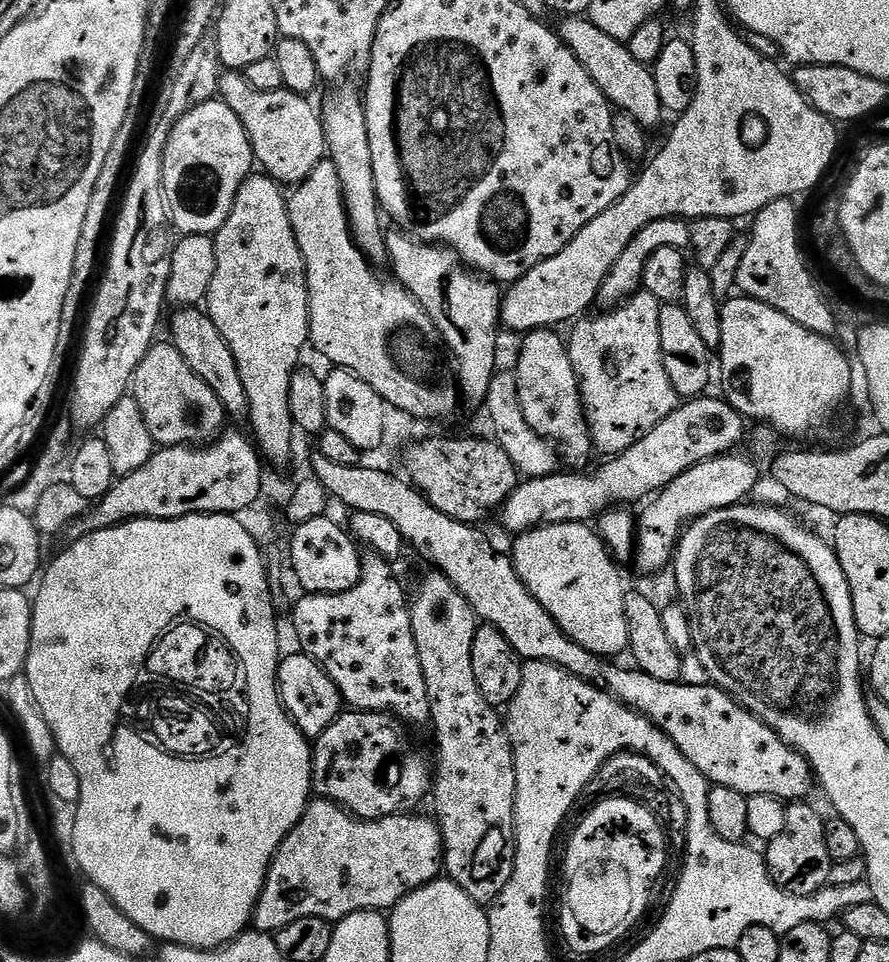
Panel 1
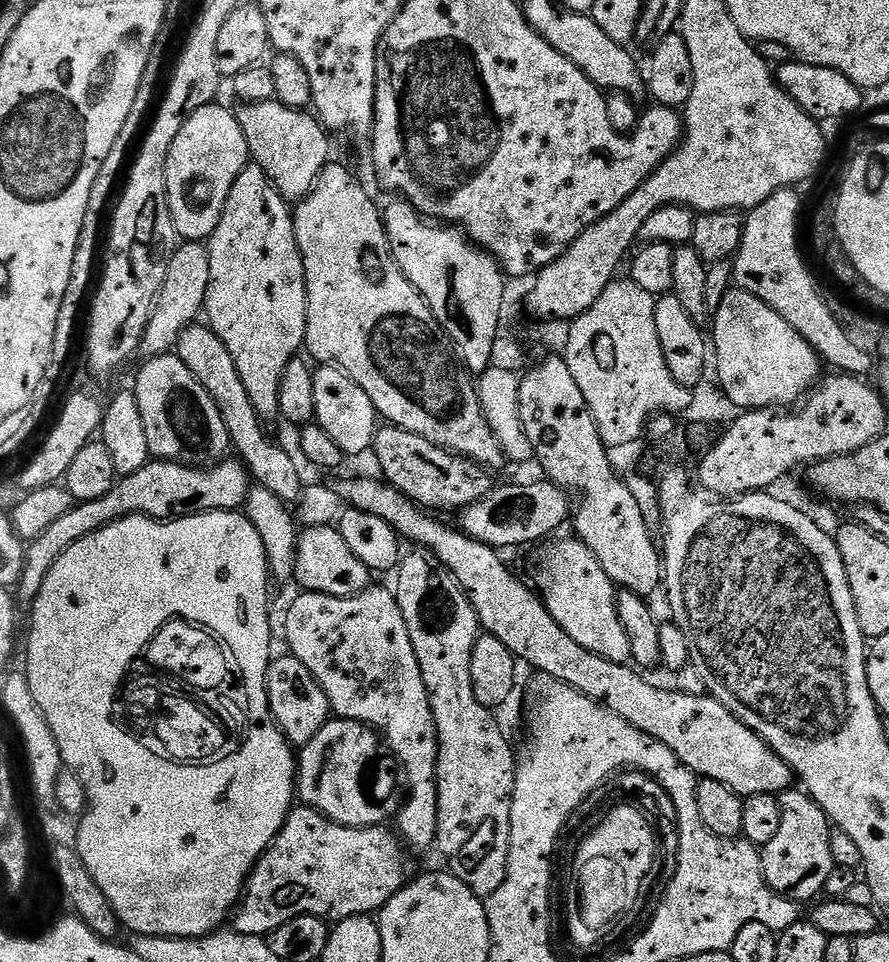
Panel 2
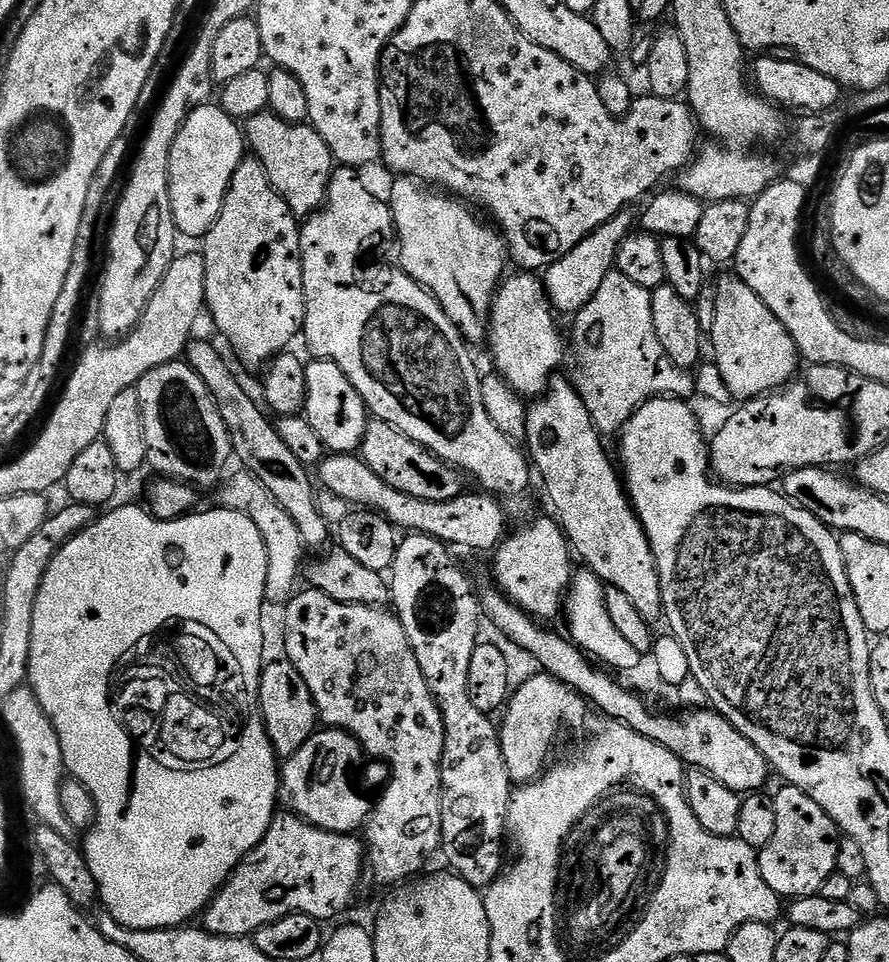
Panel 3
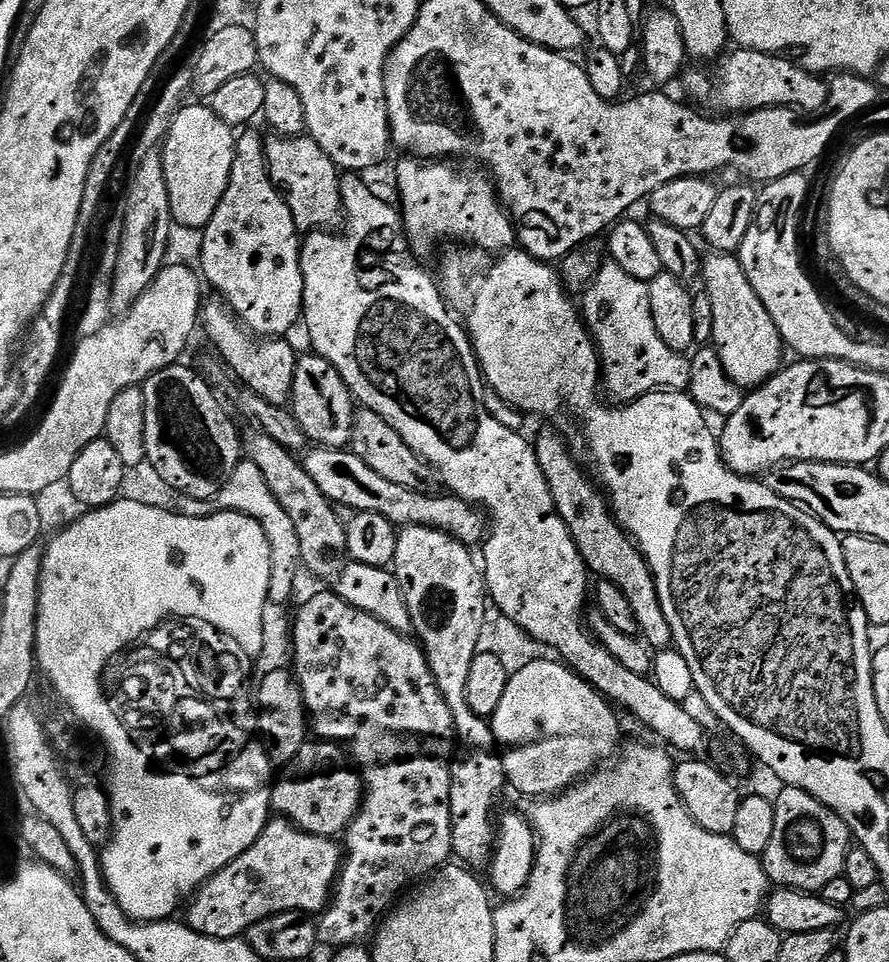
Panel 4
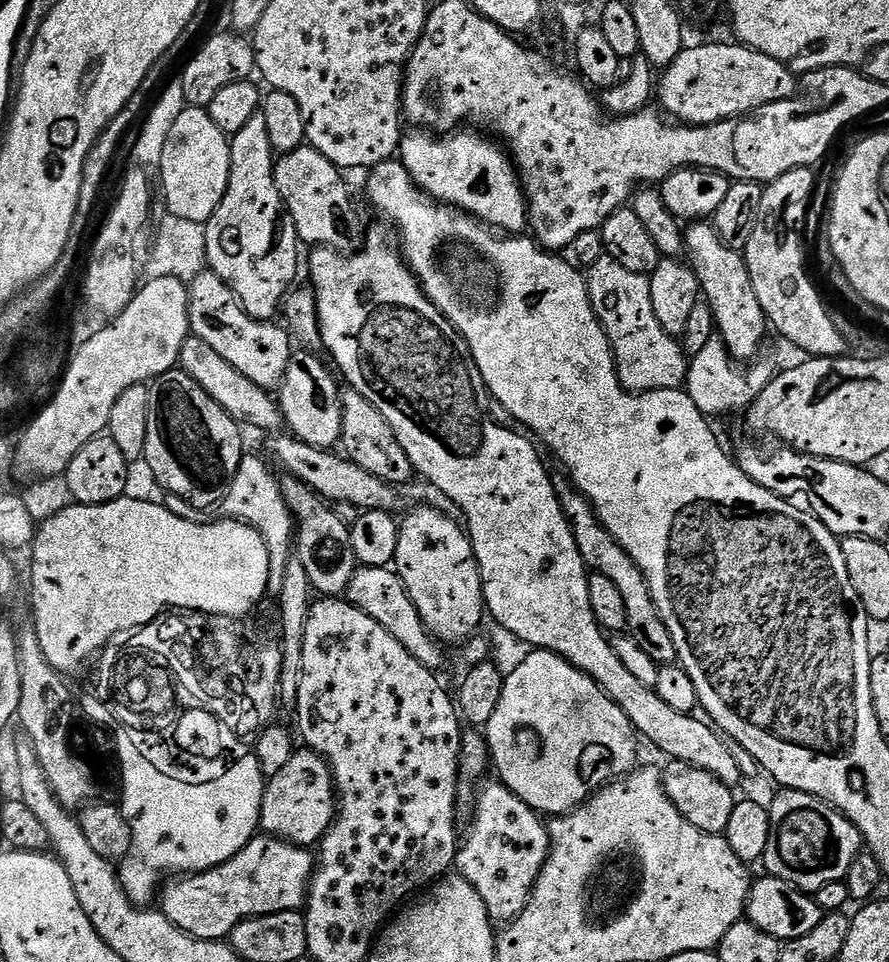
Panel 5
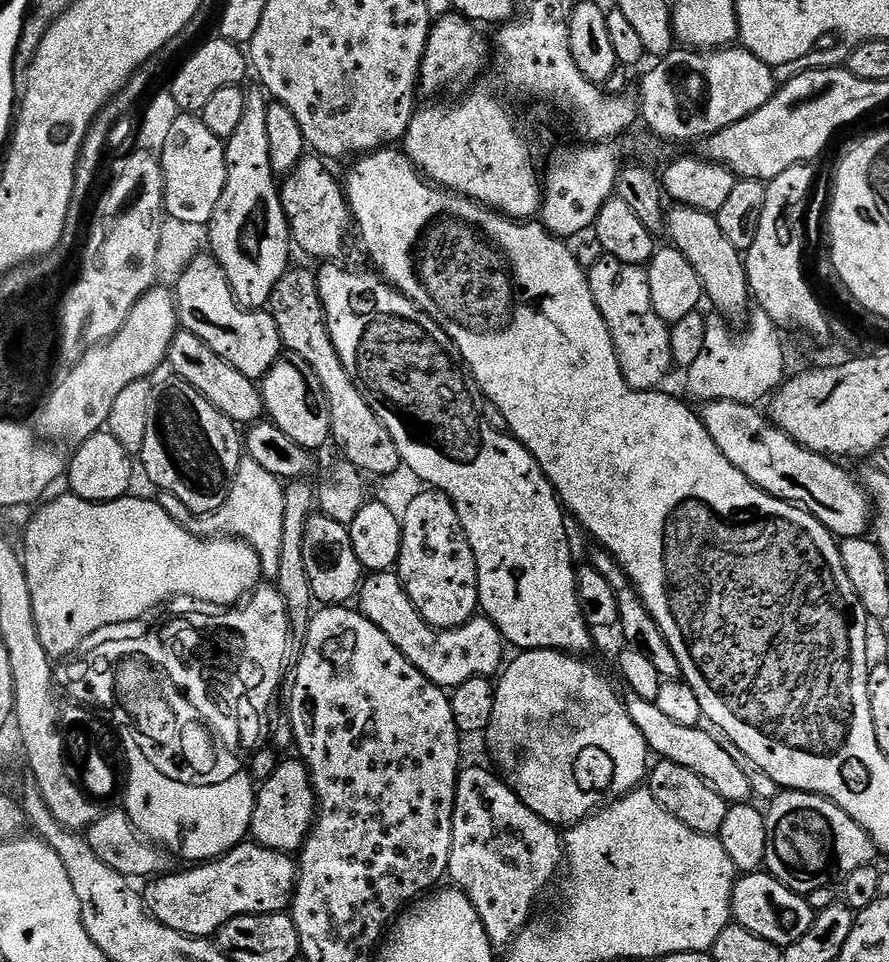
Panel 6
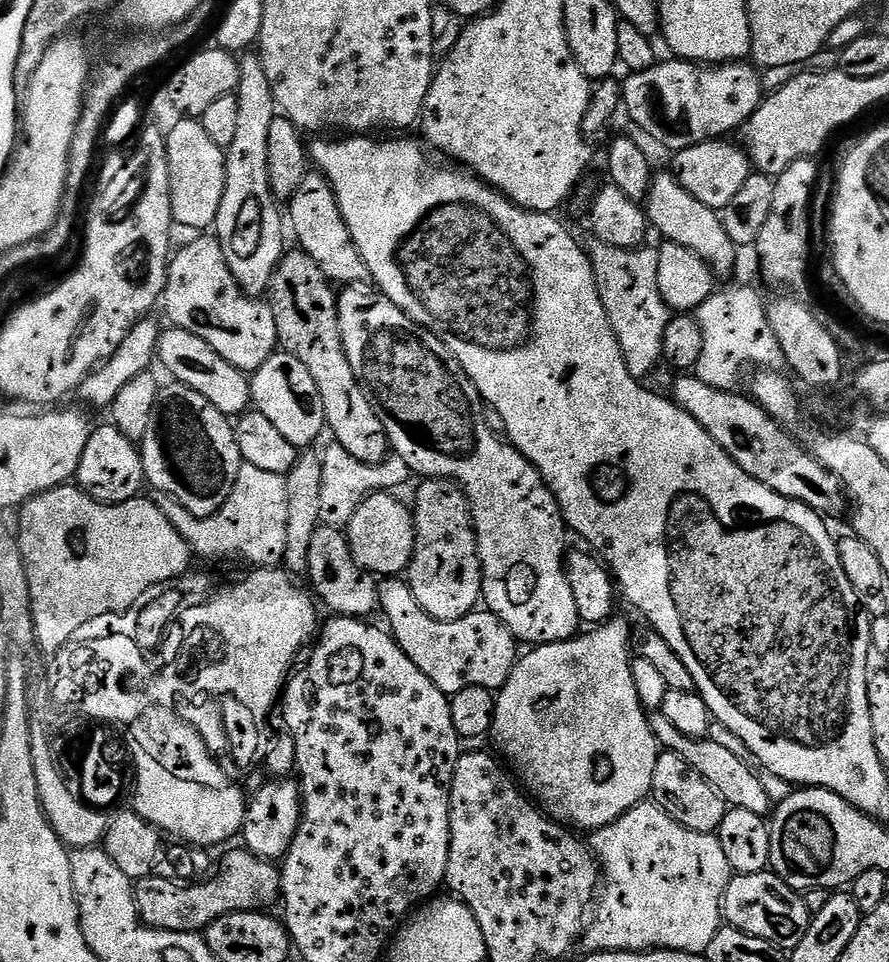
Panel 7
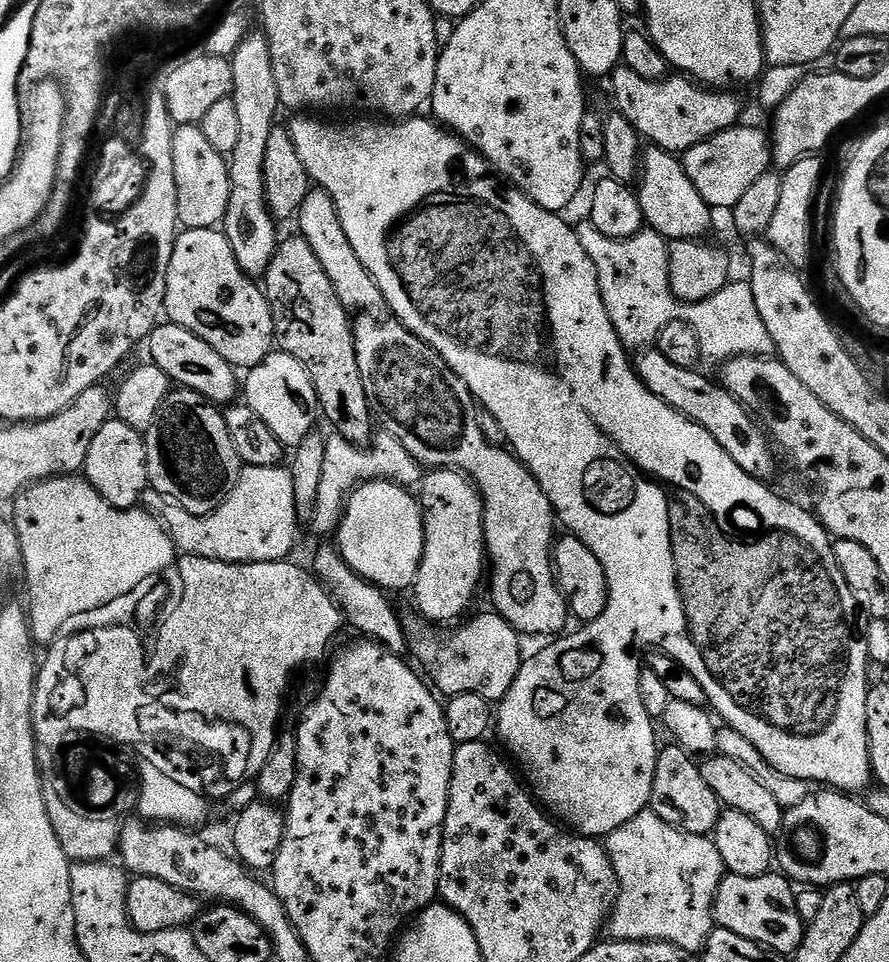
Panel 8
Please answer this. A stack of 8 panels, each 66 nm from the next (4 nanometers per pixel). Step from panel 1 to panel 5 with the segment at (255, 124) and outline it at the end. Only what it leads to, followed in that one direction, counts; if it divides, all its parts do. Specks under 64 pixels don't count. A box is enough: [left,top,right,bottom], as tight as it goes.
[274,146,366,254]

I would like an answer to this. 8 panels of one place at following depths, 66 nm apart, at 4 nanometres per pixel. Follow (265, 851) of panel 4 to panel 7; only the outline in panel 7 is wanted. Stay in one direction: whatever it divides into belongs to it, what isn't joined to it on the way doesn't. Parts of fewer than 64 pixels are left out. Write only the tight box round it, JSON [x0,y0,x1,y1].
[134,846,281,933]

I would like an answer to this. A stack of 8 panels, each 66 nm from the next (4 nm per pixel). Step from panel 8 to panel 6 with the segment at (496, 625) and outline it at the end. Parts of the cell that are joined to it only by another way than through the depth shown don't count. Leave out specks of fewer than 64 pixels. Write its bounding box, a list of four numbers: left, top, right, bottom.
[358,570,506,690]

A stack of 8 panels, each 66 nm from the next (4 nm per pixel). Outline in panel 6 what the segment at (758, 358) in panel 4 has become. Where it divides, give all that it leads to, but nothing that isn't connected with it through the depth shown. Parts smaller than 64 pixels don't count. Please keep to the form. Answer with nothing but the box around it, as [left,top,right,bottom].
[666,204,750,322]

